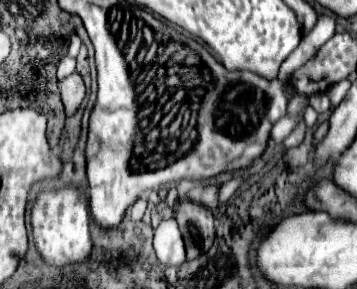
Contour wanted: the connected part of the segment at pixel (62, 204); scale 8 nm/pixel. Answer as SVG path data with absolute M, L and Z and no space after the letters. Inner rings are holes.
M60 190L40 194L34 210L32 210L32 226L34 226L34 242L46 264L64 268L66 264L82 262L92 248L90 230L88 230L88 208L80 190Z

